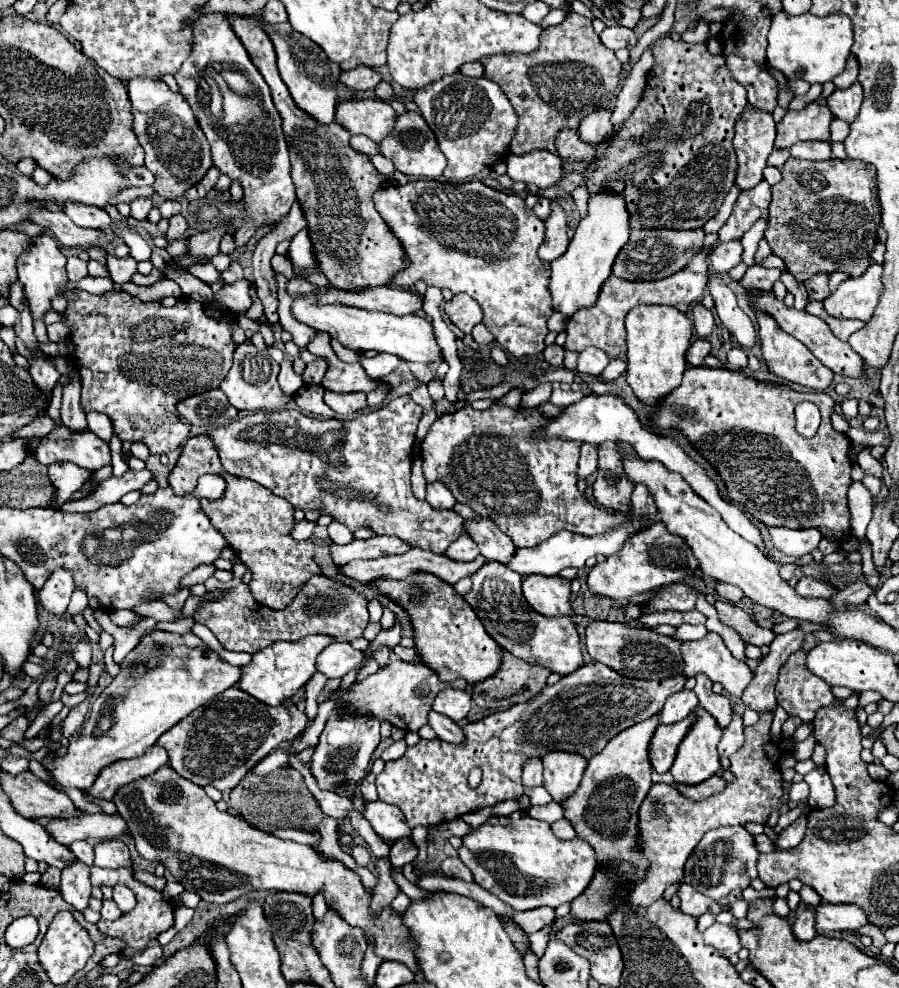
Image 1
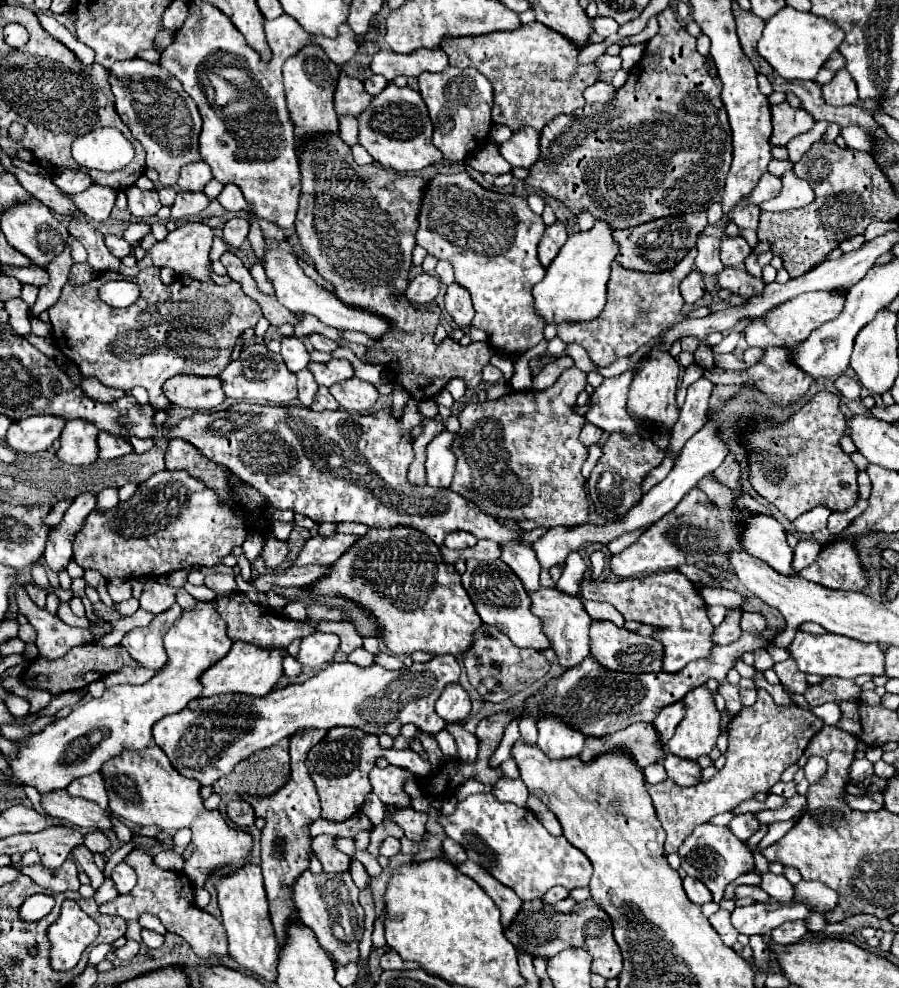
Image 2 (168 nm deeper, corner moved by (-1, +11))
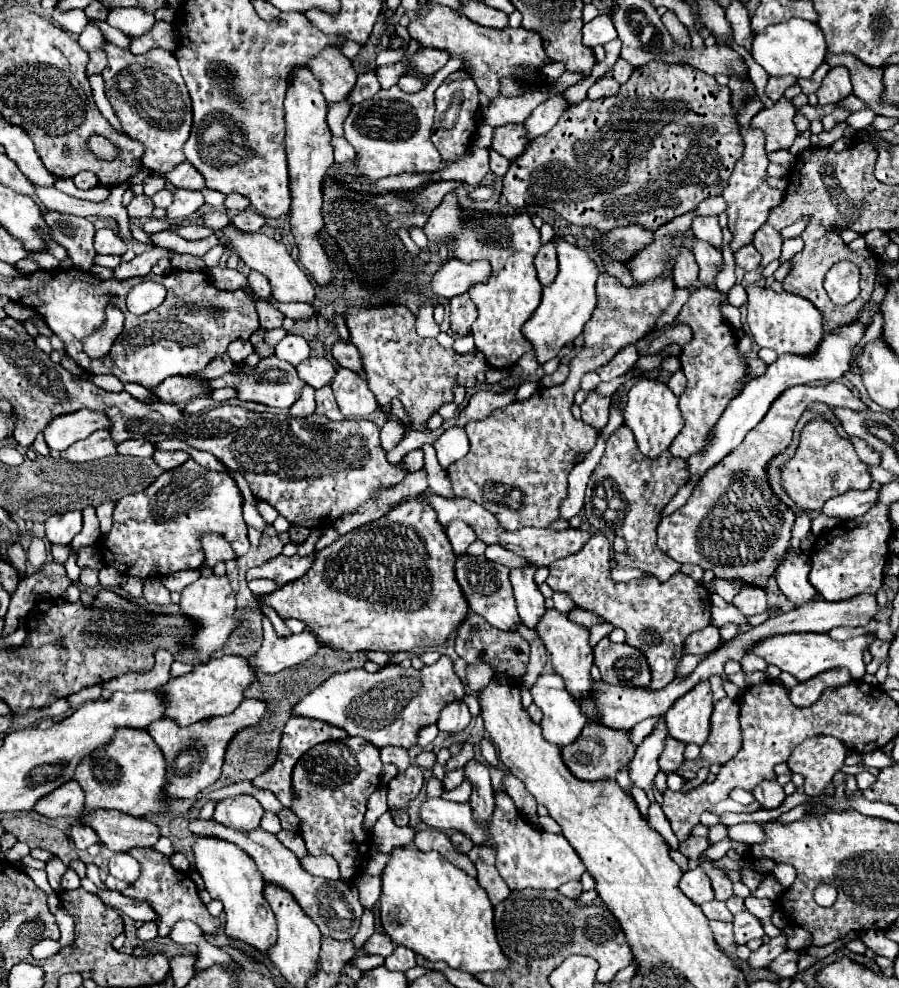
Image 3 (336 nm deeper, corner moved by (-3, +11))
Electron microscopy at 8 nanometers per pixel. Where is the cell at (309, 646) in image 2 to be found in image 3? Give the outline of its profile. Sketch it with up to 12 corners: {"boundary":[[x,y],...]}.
{"boundary":[[263,616],[263,646],[255,672],[307,662],[321,648],[309,630],[279,638]]}

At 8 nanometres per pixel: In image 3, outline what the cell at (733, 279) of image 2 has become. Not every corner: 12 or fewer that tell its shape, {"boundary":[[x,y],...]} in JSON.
{"boundary":[[693,240],[699,264],[699,282],[715,286],[723,268],[719,248]]}

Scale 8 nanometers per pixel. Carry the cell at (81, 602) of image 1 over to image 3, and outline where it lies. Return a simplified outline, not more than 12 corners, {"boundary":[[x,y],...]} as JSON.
{"boundary":[[93,506],[83,510],[83,530],[73,538],[71,552],[95,546],[101,538]]}

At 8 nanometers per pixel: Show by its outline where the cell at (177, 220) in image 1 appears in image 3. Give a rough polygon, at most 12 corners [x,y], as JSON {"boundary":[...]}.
{"boundary":[[175,190],[167,218],[187,218],[205,204],[201,192]]}

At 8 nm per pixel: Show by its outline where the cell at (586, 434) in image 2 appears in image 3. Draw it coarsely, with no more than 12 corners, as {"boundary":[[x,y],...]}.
{"boundary":[[589,392],[581,420],[597,432],[609,420],[611,398]]}

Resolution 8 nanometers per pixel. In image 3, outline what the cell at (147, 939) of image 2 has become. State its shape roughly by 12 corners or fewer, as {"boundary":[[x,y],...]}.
{"boundary":[[145,922],[137,936],[143,942],[155,940],[157,926],[153,922]]}

